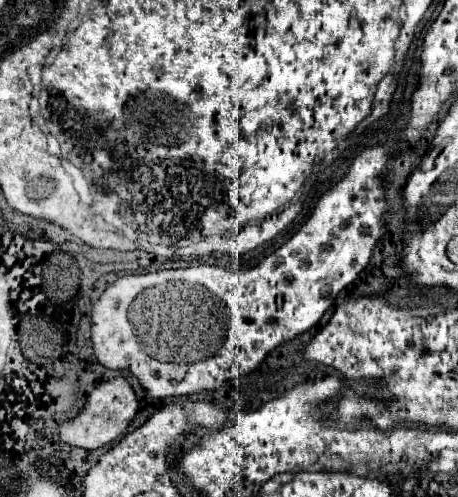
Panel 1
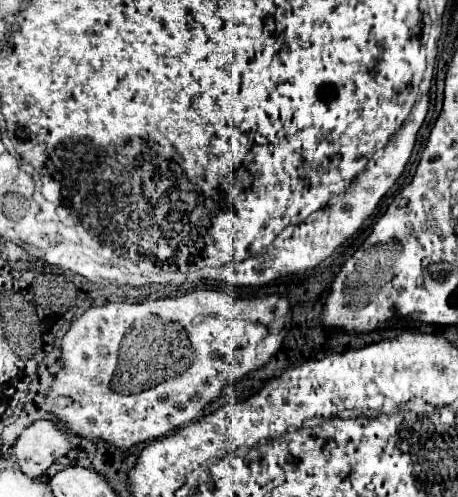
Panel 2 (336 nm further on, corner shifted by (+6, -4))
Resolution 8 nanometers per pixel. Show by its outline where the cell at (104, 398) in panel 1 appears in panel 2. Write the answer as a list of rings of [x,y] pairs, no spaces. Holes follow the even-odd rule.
[[[52,420],[34,422],[20,434],[14,446],[20,470],[32,480],[40,478],[60,456],[72,448],[68,438],[70,436]]]

